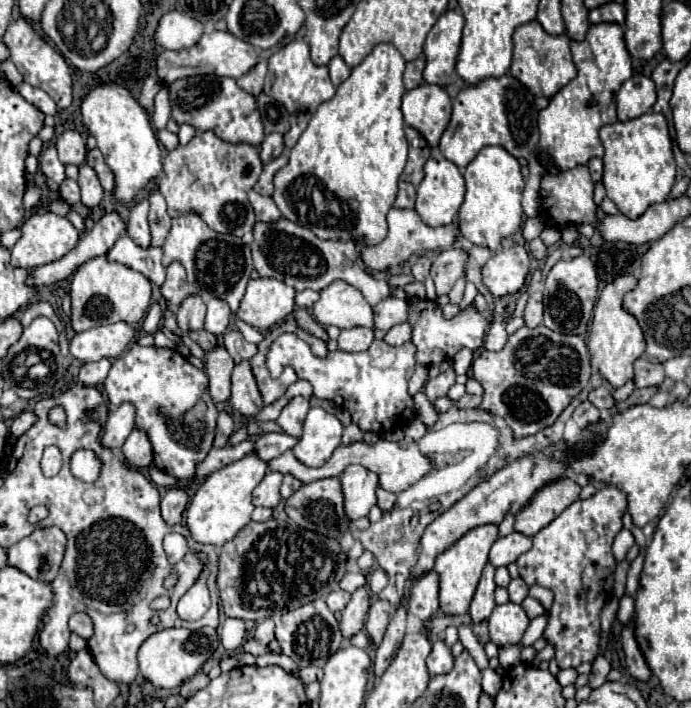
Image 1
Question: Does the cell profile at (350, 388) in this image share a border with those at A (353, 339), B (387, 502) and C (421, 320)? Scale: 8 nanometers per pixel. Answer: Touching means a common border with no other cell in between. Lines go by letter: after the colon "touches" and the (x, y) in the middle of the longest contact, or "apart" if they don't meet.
A: touches (358, 351)
B: apart
C: touches (415, 351)

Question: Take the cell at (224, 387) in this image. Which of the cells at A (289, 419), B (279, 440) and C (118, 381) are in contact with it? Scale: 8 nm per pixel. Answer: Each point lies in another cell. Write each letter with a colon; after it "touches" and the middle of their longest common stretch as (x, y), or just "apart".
A: apart
B: apart
C: touches (207, 387)

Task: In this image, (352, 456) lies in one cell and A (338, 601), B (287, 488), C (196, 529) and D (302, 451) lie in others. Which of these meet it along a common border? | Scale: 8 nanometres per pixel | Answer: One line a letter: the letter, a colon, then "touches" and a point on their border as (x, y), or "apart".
A: apart
B: touches (294, 477)
C: touches (273, 470)
D: touches (313, 466)

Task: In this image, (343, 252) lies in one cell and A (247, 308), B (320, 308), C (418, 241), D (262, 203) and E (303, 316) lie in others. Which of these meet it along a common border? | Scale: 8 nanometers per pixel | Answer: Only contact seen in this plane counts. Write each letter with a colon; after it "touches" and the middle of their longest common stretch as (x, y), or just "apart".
A: touches (280, 281)
B: touches (352, 286)
C: touches (361, 258)
D: touches (269, 222)
E: apart

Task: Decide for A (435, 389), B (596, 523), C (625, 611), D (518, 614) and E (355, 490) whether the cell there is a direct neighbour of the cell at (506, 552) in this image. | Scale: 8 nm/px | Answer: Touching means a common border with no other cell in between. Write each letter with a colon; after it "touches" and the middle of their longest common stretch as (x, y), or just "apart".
A: apart
B: touches (526, 551)
C: apart
D: apart
E: apart

